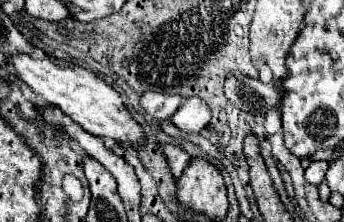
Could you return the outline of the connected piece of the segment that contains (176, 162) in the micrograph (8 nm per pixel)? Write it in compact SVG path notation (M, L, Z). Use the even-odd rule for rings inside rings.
M167 144L167 146L163 148L163 152L165 152L165 156L167 156L169 170L171 170L173 178L175 178L175 180L179 180L179 178L181 178L181 174L183 174L183 170L189 166L191 156L189 156L187 152L183 152L181 148L171 146L171 144Z

